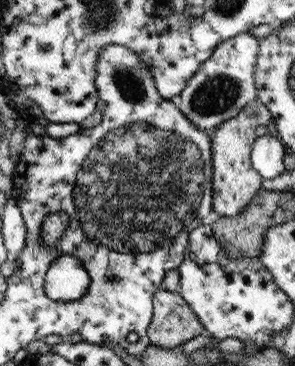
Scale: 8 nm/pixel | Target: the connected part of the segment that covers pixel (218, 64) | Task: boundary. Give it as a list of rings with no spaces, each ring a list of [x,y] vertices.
[[[242,33],[218,44],[212,55],[194,72],[186,87],[181,91],[180,111],[211,136],[214,129],[236,117],[246,105],[259,101],[258,86],[256,86],[256,61],[259,51],[259,38]]]

